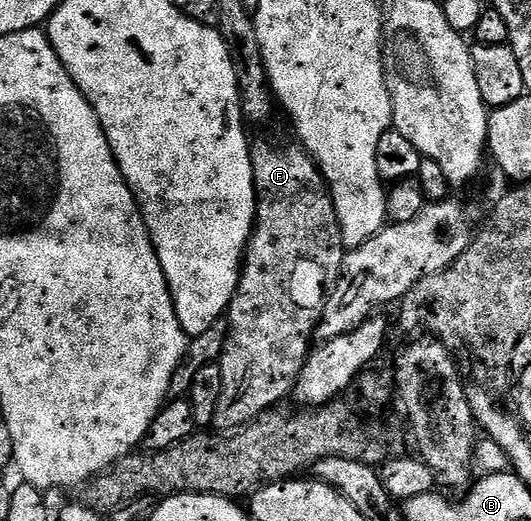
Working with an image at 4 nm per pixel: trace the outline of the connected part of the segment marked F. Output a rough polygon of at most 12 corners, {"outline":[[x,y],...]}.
{"outline":[[301,144],[250,147],[258,214],[213,428],[293,394],[340,275]]}

